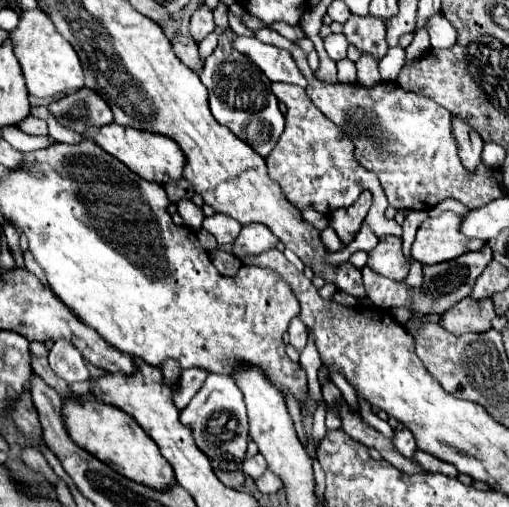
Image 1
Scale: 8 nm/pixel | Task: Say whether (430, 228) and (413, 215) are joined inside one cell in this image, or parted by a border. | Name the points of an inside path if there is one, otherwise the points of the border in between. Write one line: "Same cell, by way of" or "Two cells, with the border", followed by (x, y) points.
Two cells, with the border (412, 259), (410, 255), (411, 247), (415, 242), (417, 231), (419, 230), (421, 223), (423, 223), (425, 219), (428, 219), (429, 216)

